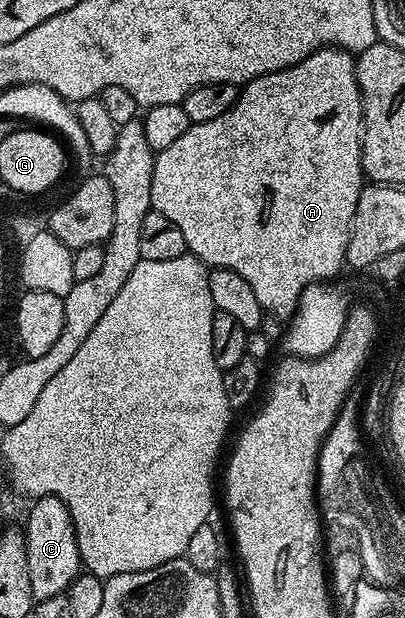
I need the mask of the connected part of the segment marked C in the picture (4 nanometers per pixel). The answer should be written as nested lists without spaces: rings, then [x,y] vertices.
[[[52,494],[34,499],[24,527],[29,582],[37,602],[60,597],[81,572],[82,562],[77,548],[76,528],[68,506]]]

